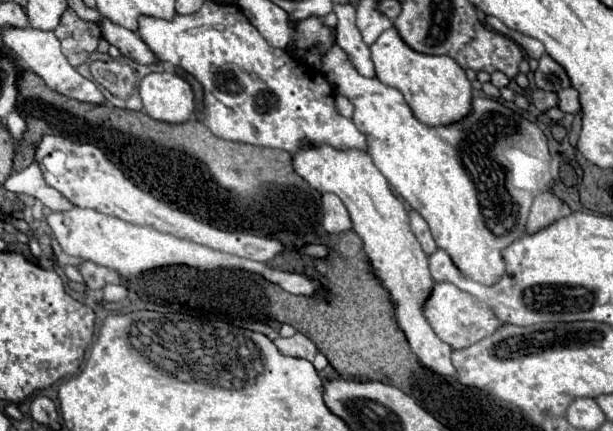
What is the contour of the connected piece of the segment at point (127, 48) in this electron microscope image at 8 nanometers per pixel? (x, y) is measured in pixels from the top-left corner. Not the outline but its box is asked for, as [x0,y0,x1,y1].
[99,17,157,63]

